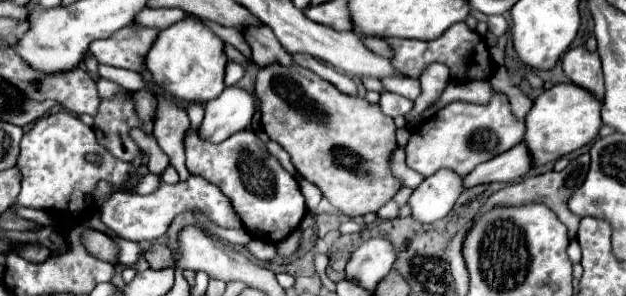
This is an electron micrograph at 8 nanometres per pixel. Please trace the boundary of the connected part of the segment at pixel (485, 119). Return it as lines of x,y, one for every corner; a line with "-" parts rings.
496,94
488,104
482,106
458,100
450,102
438,114
422,120
416,128
412,128
412,136
406,144
406,164
424,178
432,176
442,168
448,168
464,178
478,164
494,158
494,146
496,154
502,154
512,146
520,144
522,136
524,122
512,116
508,98
504,94

